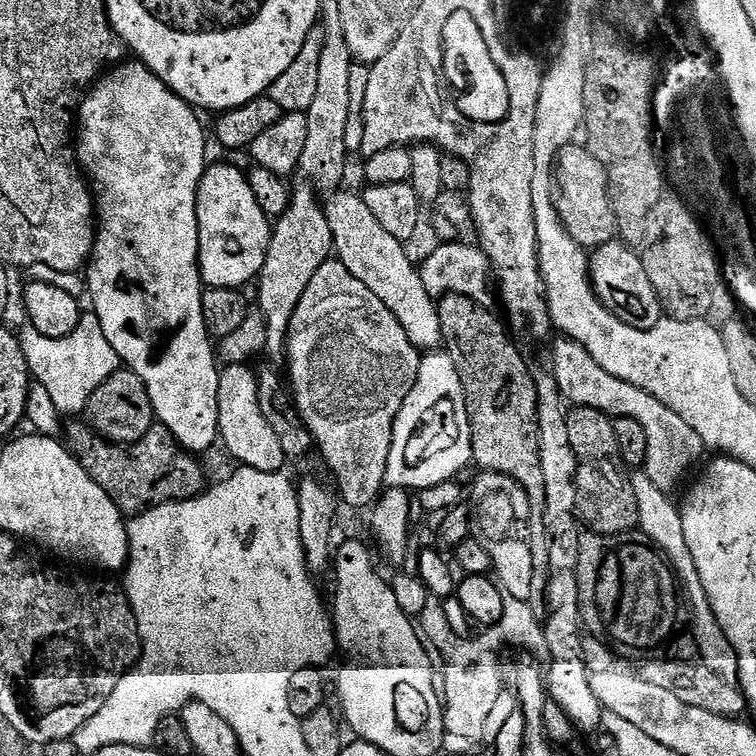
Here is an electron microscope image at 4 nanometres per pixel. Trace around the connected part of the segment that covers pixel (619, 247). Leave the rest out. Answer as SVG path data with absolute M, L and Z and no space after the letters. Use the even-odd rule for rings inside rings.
M619 239L595 249L590 256L590 279L597 298L626 326L648 332L662 319L660 299L650 286L646 266L640 261L640 252Z

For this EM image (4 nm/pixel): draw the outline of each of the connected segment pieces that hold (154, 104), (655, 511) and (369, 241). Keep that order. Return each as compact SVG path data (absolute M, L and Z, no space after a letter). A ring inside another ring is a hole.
M139 62L121 63L104 73L90 91L80 101L78 113L78 139L74 147L78 163L86 173L87 183L94 197L94 212L98 217L96 230L96 247L94 259L87 265L86 292L92 295L91 311L102 326L102 334L106 334L106 342L114 346L127 371L138 374L148 388L150 402L155 419L164 425L181 448L186 452L201 454L212 443L217 443L220 434L220 415L218 414L218 390L220 389L221 365L218 363L218 352L214 341L208 335L206 322L202 318L202 298L205 289L200 278L200 239L198 238L198 214L196 213L196 191L200 180L204 177L206 159L204 160L204 128L200 125L197 113L191 104L187 104L180 96L175 96L148 68Z
M643 470L633 471L630 483L634 502L638 502L639 531L642 530L649 536L647 539L663 553L668 563L672 565L673 573L682 589L683 599L686 604L686 599L688 599L688 604L692 607L692 636L696 639L697 650L700 651L699 663L714 670L714 674L718 674L718 678L722 678L723 681L739 685L738 662L740 659L734 646L730 646L730 638L726 638L722 626L718 624L718 618L714 616L710 598L706 598L706 590L702 590L702 578L698 578L698 566L694 566L694 554L690 554L690 546L686 546L686 533L682 531L681 509L672 501L673 497L669 493L658 490L658 486L650 482L650 478Z
M336 190L323 201L326 222L330 222L332 246L340 263L358 278L398 318L402 330L406 330L406 338L415 348L436 350L441 347L444 335L440 319L436 313L437 301L422 286L417 265L412 265L405 245L394 234L378 223L378 218L366 206L363 195L345 190ZM437 347L437 348L436 348ZM428 348L428 349L427 349Z

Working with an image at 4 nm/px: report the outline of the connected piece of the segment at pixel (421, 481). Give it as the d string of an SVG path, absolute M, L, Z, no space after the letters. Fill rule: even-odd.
M447 354L425 355L420 362L414 390L410 390L392 427L392 445L384 471L387 487L421 490L438 486L439 483L455 481L458 472L472 463L472 427L460 369L454 366ZM426 440L454 444L448 448L426 448Z

